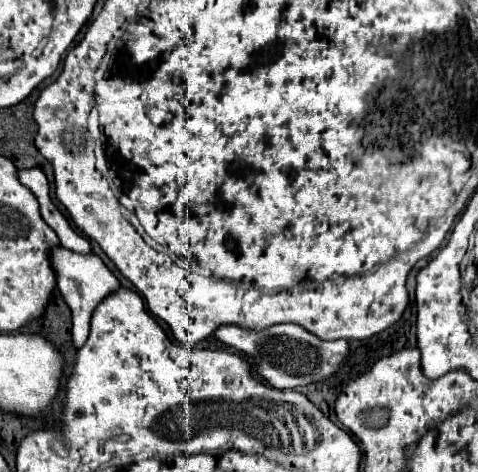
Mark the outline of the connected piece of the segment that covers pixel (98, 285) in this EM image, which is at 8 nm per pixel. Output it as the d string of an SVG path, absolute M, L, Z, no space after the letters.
M56 245L56 247L50 249L48 257L50 257L50 265L52 265L54 275L56 275L56 285L58 285L62 297L66 299L66 303L68 303L68 307L72 311L72 339L74 339L74 345L80 349L88 339L92 311L100 303L100 299L104 299L114 289L118 289L120 283L114 277L114 273L102 263L102 259L98 255L94 255L94 253L80 255L76 251L68 251L62 245Z

